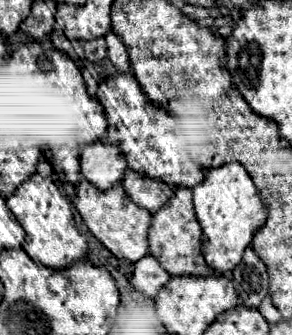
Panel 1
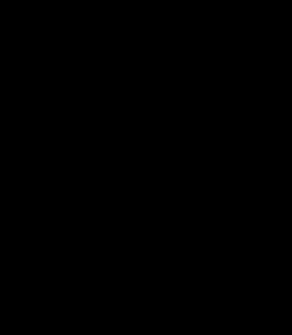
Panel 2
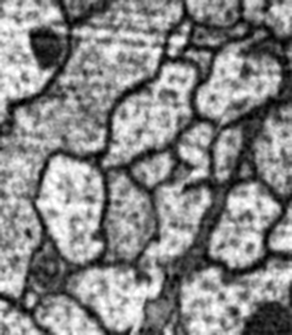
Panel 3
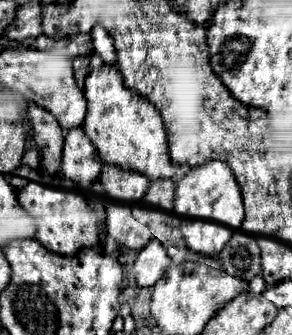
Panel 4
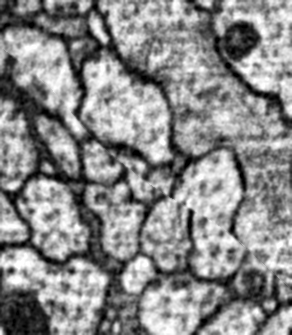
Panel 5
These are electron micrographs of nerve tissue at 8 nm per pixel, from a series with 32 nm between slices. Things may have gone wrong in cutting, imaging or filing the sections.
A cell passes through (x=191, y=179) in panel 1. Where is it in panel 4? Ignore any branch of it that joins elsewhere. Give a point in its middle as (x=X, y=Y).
(x=125, y=132)

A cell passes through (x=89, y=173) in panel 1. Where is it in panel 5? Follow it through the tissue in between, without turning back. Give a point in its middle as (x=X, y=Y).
(x=102, y=164)

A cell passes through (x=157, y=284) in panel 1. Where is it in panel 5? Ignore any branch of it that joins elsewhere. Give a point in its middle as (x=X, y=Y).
(x=136, y=275)

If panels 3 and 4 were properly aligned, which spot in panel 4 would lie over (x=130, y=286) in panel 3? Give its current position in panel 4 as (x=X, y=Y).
(x=177, y=292)

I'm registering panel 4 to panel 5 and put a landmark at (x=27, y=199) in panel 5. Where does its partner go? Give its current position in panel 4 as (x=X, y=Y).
(x=31, y=191)

